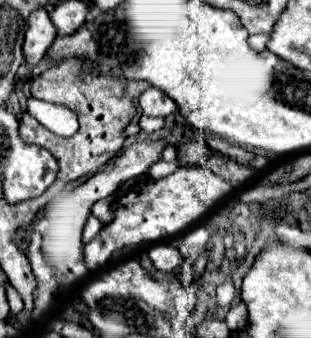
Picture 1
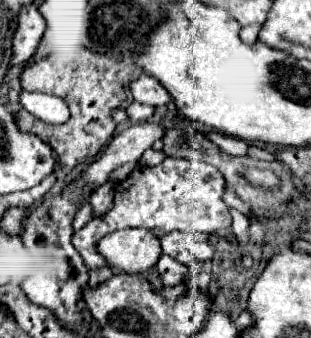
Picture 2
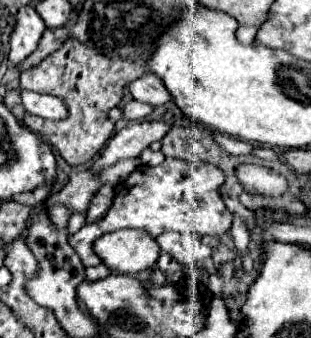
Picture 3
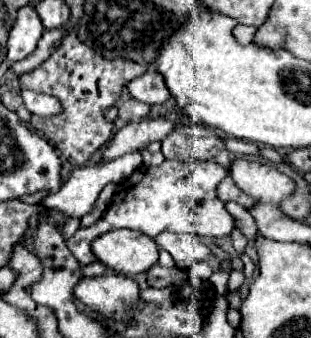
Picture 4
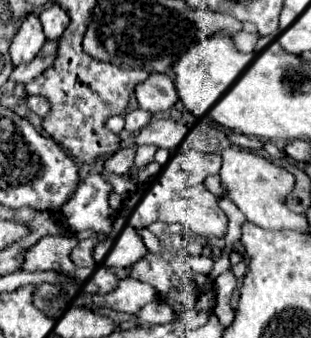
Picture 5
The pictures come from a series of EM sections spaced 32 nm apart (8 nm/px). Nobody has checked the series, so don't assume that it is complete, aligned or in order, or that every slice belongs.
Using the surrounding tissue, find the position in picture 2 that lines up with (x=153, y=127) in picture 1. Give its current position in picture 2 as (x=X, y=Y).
(x=145, y=115)

